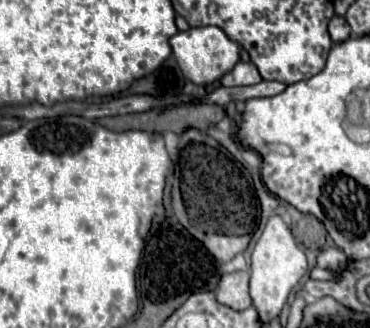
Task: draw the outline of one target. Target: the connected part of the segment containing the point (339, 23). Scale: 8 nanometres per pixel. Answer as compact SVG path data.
M334 16L334 18L330 20L328 32L330 32L330 38L332 38L334 44L340 44L340 42L344 42L344 40L350 38L350 26L348 26L346 20L340 18L340 16Z

